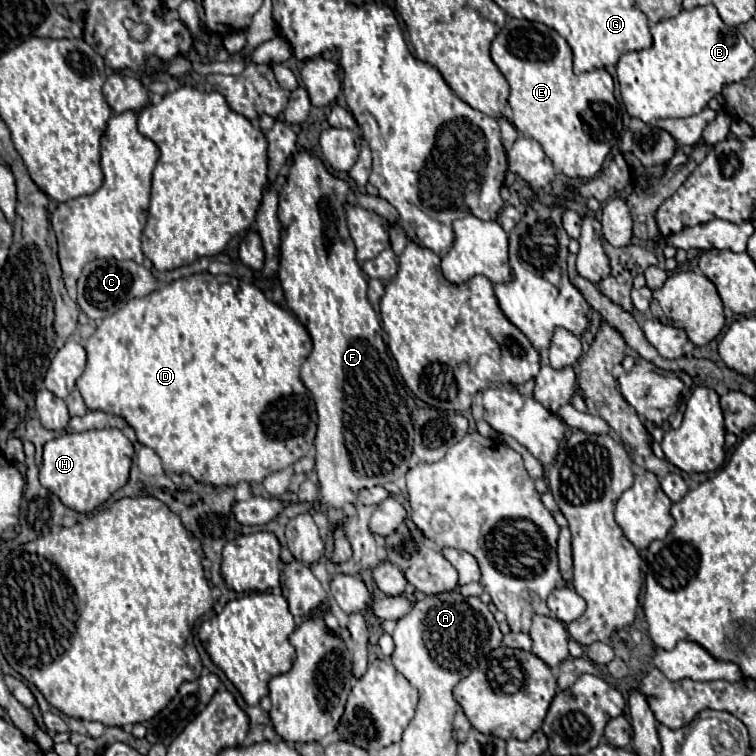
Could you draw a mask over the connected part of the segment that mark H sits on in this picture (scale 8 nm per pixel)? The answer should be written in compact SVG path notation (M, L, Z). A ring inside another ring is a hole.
M102 428L88 432L66 432L44 444L44 462L40 482L50 492L56 492L64 506L76 512L90 512L104 504L118 488L128 482L134 446L118 428Z

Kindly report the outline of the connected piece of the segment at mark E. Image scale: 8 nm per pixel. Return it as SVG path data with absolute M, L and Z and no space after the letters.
M512 16L496 34L490 56L510 84L508 104L516 130L534 138L558 172L570 178L594 178L622 132L612 76L606 70L574 74L572 50L556 30Z

